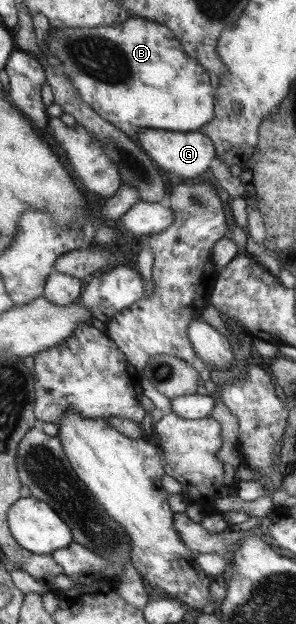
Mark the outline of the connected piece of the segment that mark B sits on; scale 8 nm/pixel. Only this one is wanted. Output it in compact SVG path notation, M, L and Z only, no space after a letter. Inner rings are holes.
M130 17L119 25L52 28L40 41L45 55L61 62L80 98L133 140L146 128L198 131L215 115L214 88L198 60L184 52L170 27Z

